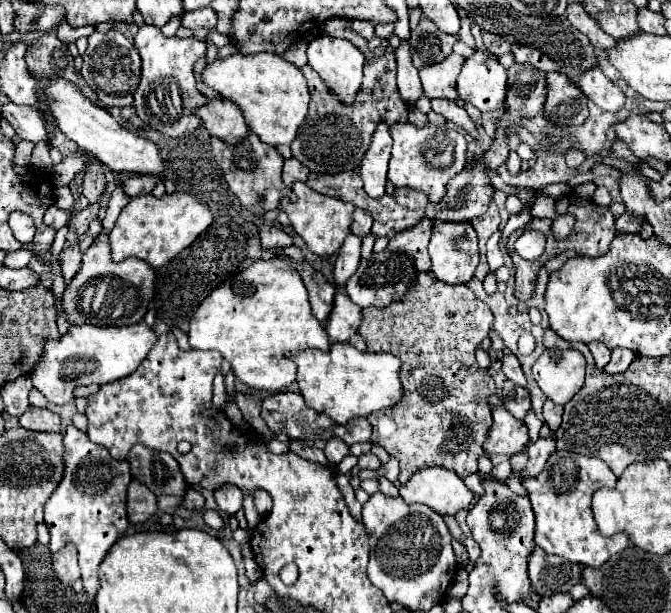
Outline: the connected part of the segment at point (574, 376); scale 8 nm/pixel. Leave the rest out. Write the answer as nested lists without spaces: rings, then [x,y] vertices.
[[[547,348],[533,364],[533,378],[547,398],[567,404],[585,382],[585,358],[571,348]]]

